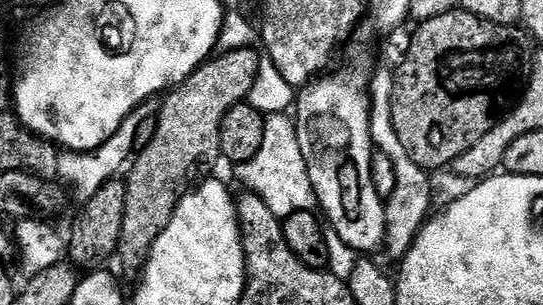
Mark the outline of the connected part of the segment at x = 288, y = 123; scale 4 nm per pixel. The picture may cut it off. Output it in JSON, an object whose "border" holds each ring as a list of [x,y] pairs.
{"border":[[[271,114],[265,119],[265,130],[261,150],[245,164],[236,167],[237,178],[248,191],[262,198],[269,210],[280,220],[294,213],[310,211],[315,204],[312,182],[309,178],[300,140],[297,138],[294,121],[286,114]]]}

